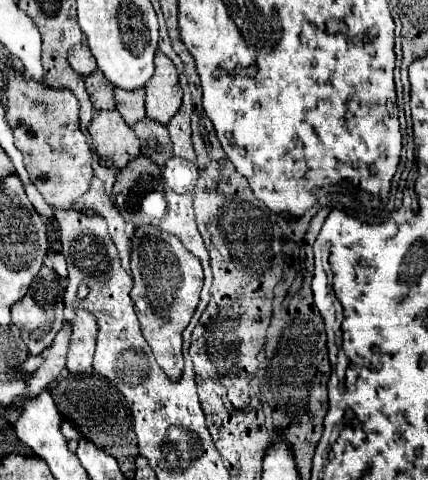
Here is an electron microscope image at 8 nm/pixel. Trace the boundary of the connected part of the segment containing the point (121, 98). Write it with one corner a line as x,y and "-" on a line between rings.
115,88
115,102
117,110
123,116
123,120
133,126
137,120
145,116
145,90
119,90

